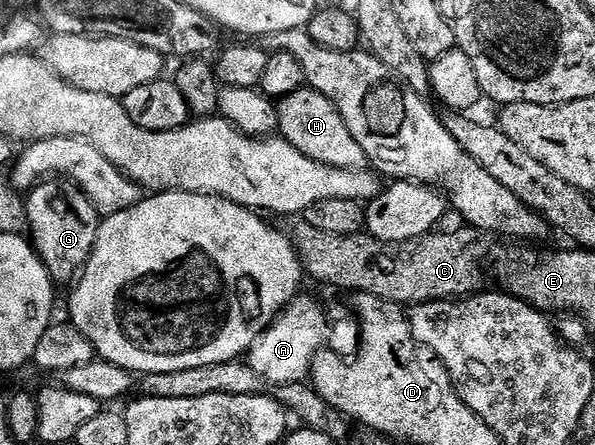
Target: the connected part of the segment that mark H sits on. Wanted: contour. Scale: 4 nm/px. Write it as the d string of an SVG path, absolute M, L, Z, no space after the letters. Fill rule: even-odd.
M303 88L292 92L292 96L277 99L278 129L277 133L285 142L292 144L308 160L316 160L332 168L360 170L367 165L368 159L364 148L352 140L352 132L348 132L348 124L344 124L344 116L336 108L336 104L328 96L320 92Z

